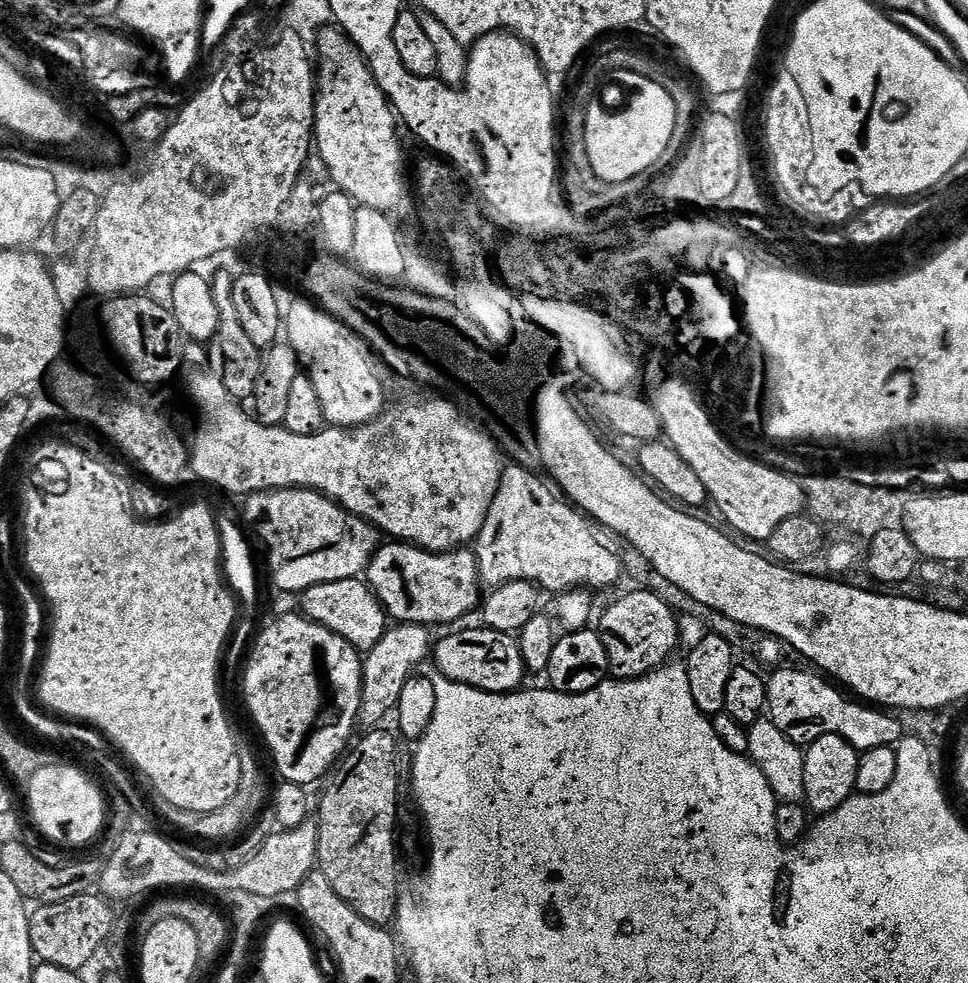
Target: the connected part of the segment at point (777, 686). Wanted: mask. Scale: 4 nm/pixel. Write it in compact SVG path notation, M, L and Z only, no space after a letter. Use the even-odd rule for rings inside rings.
M782 667L786 668L780 668L772 677L767 677L766 712L774 722L774 726L778 726L778 730L782 730L782 734L789 736L794 743L807 746L822 734L836 732L851 742L860 752L878 746L890 748L899 745L906 729L892 717L895 715L879 707L869 706L867 703L849 698L835 683L829 682L815 671L812 673L804 668Z

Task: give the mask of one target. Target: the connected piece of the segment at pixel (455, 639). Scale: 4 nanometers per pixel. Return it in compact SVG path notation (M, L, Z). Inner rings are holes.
M477 626L464 628L461 632L452 632L435 641L434 667L446 678L474 686L487 692L514 692L521 687L526 677L519 642L515 635L496 632L492 628ZM436 656L436 660L435 660Z

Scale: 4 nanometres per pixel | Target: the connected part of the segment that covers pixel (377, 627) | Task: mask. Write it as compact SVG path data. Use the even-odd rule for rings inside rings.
M360 578L342 582L322 582L318 586L310 586L299 593L298 608L309 620L326 626L326 630L350 642L350 646L354 646L361 654L366 654L374 646L378 646L378 642L390 627L390 617L380 605L380 599Z

